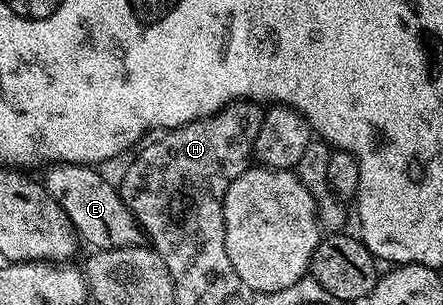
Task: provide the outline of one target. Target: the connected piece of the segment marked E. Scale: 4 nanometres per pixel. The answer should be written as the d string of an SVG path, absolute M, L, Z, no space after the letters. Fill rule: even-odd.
M55 163L46 170L45 187L61 207L75 227L75 232L98 249L142 245L145 241L143 228L131 214L131 208L121 199L118 188L111 185L99 174L98 168L90 165L64 165ZM51 169L51 170L50 170Z

